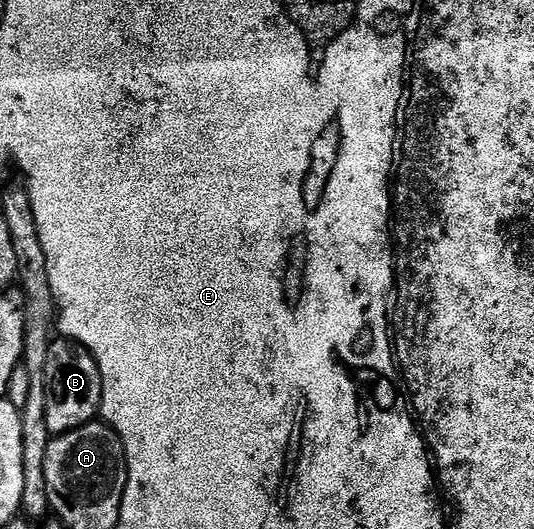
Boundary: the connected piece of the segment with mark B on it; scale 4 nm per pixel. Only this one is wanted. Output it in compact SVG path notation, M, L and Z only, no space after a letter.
M71 339L53 340L48 356L48 402L46 427L49 434L69 433L97 420L102 403L102 375L85 345Z

